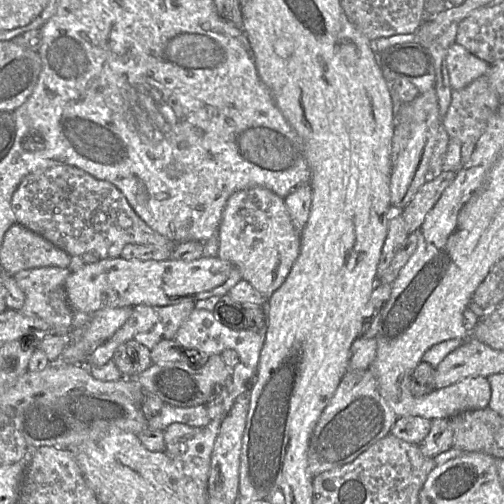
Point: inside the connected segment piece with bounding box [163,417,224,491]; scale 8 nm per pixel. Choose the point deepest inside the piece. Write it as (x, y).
(190, 448)

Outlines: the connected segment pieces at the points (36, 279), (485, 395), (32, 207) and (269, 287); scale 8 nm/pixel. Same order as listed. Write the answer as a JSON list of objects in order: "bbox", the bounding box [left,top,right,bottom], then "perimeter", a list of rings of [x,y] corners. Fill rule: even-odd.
[{"bbox":[14,267,74,337],"perimeter":[[[41,267],[22,270],[14,276],[17,286],[25,294],[24,305],[19,311],[25,316],[42,319],[49,325],[53,335],[63,337],[67,337],[74,329],[74,311],[65,291],[65,282],[69,274],[68,268]]]},{"bbox":[409,376,491,420],"perimeter":[[[482,376],[468,377],[430,394],[416,397],[409,407],[411,416],[430,420],[450,419],[465,411],[489,407],[491,386]]]},{"bbox":[11,166,176,259],"perimeter":[[[56,166],[26,175],[13,193],[11,209],[16,223],[39,234],[69,256],[94,253],[98,259],[119,258],[125,245],[165,246],[176,244],[159,235],[133,211],[124,195],[111,183],[98,180],[73,166]]]},{"bbox":[218,187,301,299],"perimeter":[[[252,187],[235,192],[228,199],[219,226],[218,257],[236,266],[242,280],[250,283],[265,299],[283,284],[301,250],[301,233],[296,231],[284,198],[269,189]]]}]

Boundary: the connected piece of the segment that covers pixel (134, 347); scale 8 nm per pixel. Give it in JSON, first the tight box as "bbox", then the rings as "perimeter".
{"bbox":[113,340,152,378],"perimeter":[[[129,340],[117,347],[113,360],[122,378],[133,378],[152,364],[150,350],[135,340]]]}

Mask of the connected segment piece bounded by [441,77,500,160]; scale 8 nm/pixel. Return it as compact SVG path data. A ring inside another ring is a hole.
M485 77L476 79L461 90L452 91L451 104L441 125L451 141L463 145L461 160L470 159L477 141L486 130L490 119L498 112L499 106L499 96Z

